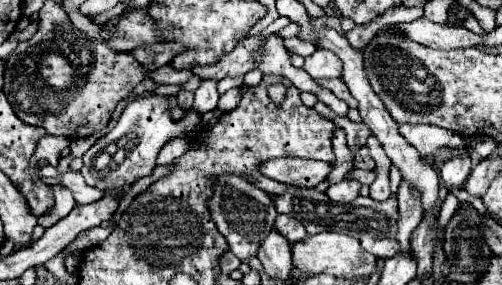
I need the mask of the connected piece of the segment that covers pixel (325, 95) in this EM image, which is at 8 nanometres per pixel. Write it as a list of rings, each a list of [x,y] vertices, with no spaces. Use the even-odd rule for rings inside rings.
[[[273,34],[269,40],[261,40],[261,36],[253,36],[253,38],[247,36],[245,40],[237,42],[237,46],[235,46],[229,54],[225,54],[219,62],[209,64],[209,66],[193,66],[191,72],[197,74],[197,76],[201,76],[201,78],[217,78],[217,80],[221,80],[221,78],[227,78],[227,76],[245,76],[245,74],[247,74],[249,70],[253,70],[253,68],[259,68],[263,74],[277,74],[277,76],[289,78],[299,90],[317,94],[319,100],[321,100],[325,106],[329,106],[333,112],[337,112],[339,116],[347,116],[347,110],[349,110],[349,108],[347,108],[347,104],[345,104],[343,100],[339,100],[337,96],[333,96],[329,90],[317,86],[317,84],[311,80],[311,76],[309,76],[303,68],[295,68],[295,66],[291,64],[289,52],[287,52],[285,46],[283,46],[283,38],[279,38],[277,34]]]

